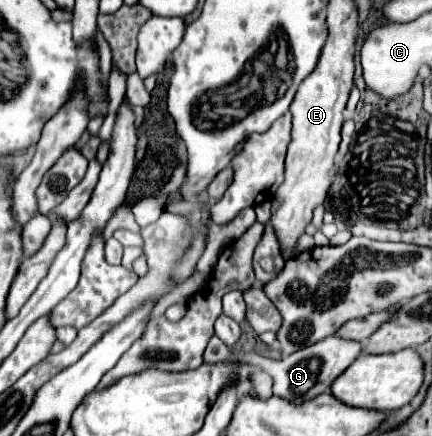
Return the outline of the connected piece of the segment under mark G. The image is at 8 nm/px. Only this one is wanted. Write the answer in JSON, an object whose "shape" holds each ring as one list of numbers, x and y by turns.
{"shape":[[332,335,332,337,326,337,310,347,304,347,284,359,278,359,278,361,268,361,266,365,262,365,262,369,270,371,272,379,274,379,274,395,280,395,280,397,286,397,294,403,300,403,300,401,306,401,306,399,312,399,324,391,330,389,332,381,342,373,346,371,354,361,356,357,362,353,362,343,360,341,350,341,350,339,342,339,338,335]]}

